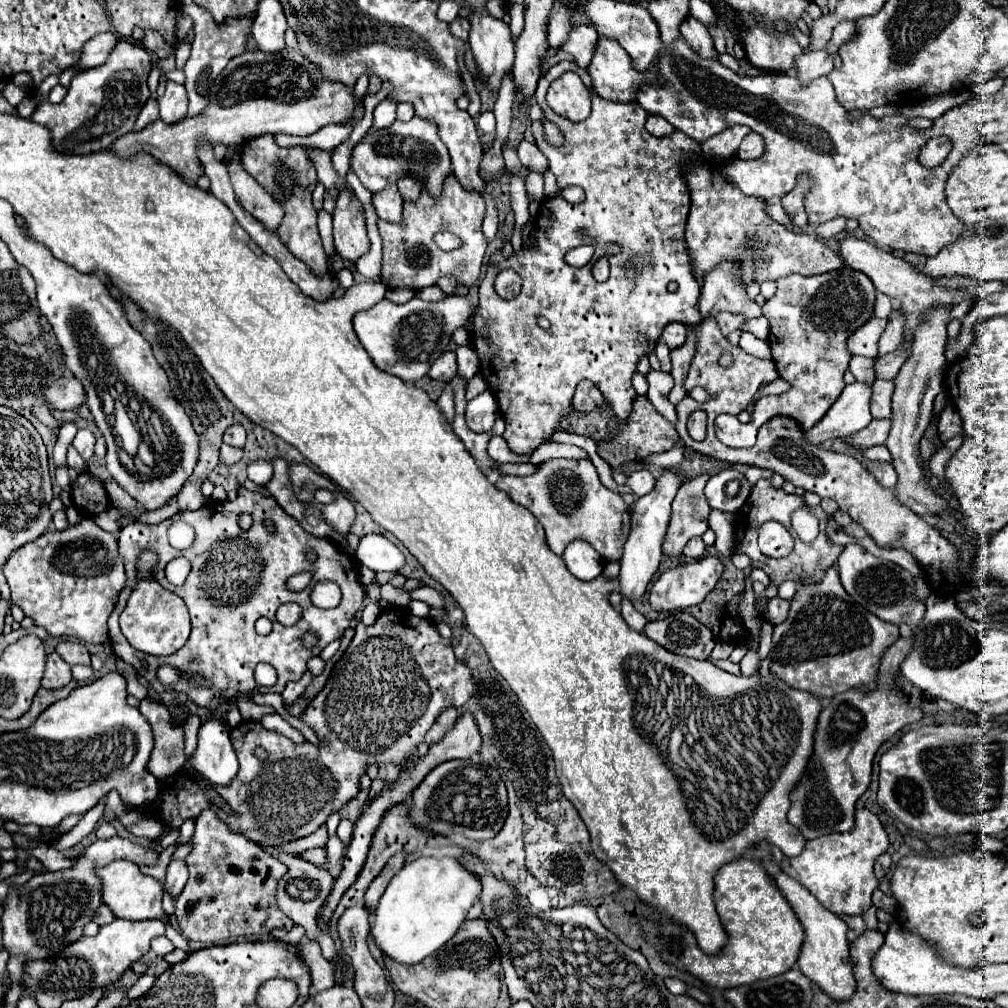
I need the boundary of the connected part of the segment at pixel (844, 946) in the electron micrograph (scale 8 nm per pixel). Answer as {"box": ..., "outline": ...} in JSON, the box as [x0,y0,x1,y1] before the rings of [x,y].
{"box":[775,873,857,1001],"outline":[[[777,873],[775,883],[779,885],[781,893],[791,903],[793,911],[797,913],[801,925],[805,927],[805,941],[799,955],[799,969],[807,975],[823,993],[831,995],[835,1001],[847,1001],[857,989],[857,981],[853,977],[853,961],[849,957],[849,941],[847,941],[847,923],[835,915],[833,911],[825,909],[799,881],[789,877],[787,873]]]}

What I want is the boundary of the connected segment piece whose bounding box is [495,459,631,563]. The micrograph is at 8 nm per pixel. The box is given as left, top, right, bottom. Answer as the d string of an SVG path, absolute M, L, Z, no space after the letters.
M551 459L537 465L529 477L499 477L495 487L537 517L553 553L563 551L575 539L583 539L605 561L621 559L623 545L629 537L629 505L621 495L601 483L591 459Z

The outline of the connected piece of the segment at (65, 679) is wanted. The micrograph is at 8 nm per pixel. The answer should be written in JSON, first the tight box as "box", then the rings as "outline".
{"box":[41,651,73,689],"outline":[[[55,651],[49,653],[41,687],[45,687],[45,689],[59,689],[59,687],[67,685],[71,679],[73,679],[71,677],[71,667]]]}

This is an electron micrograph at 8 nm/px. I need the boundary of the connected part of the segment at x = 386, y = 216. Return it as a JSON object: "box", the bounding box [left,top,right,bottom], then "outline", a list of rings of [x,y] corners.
{"box":[373,183,403,223],"outline":[[[395,183],[387,185],[387,187],[385,187],[383,191],[379,191],[379,193],[373,193],[373,205],[375,205],[375,211],[377,211],[379,219],[389,221],[389,223],[401,221],[403,199],[401,199]]]}

